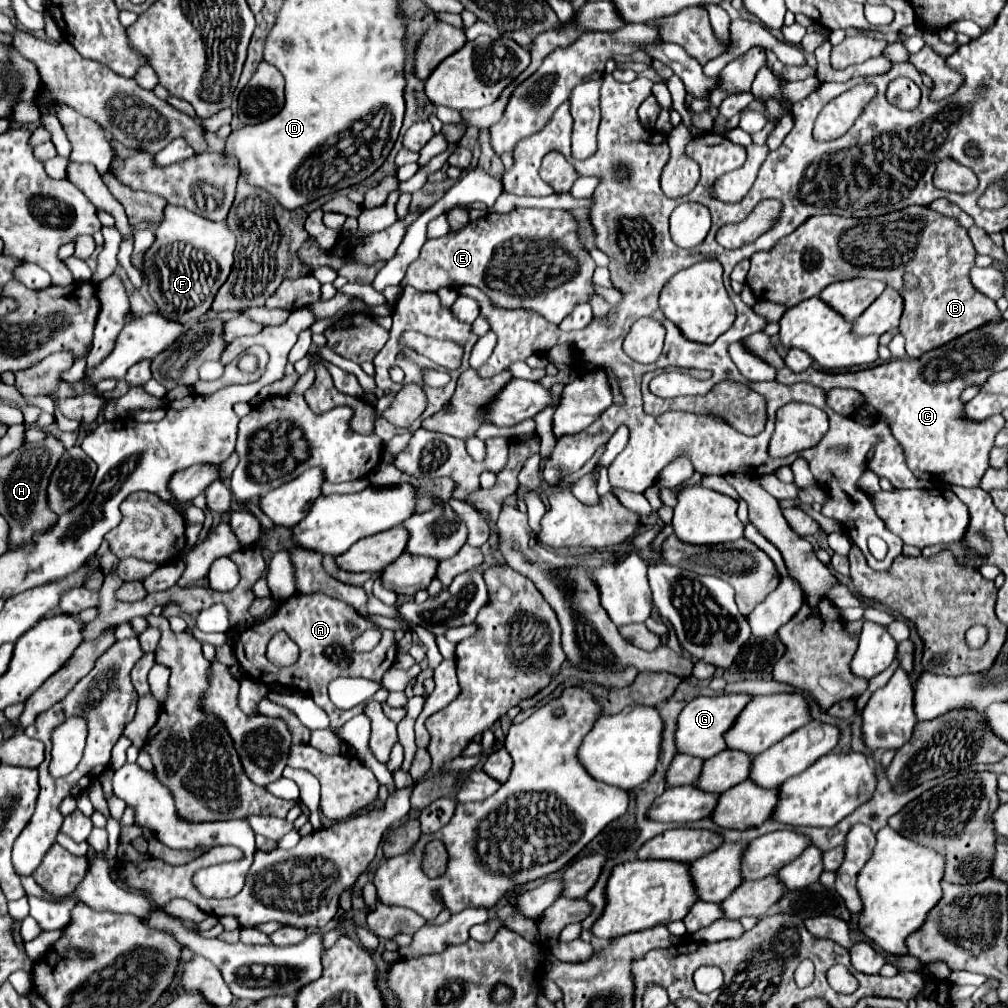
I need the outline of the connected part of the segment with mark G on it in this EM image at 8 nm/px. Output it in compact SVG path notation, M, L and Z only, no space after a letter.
M721 693L715 697L697 697L691 703L687 703L687 707L679 715L677 733L675 733L679 753L709 759L721 753L723 749L727 749L725 733L727 729L731 729L731 725L735 725L735 719L751 699L753 695L747 695L747 693Z

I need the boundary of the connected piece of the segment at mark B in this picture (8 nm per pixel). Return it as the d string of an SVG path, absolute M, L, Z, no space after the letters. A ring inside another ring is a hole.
M911 205L895 213L865 219L845 219L837 215L809 217L791 235L783 237L783 241L779 241L771 251L761 251L751 257L747 285L753 289L757 299L793 307L809 297L819 295L835 281L853 277L879 279L887 287L899 289L905 299L899 331L907 339L907 355L917 359L971 329L1001 321L995 301L971 285L969 271L973 267L975 249L967 229L963 229L955 217L941 217L941 213L935 213L929 207ZM847 229L879 231L867 231L873 235L863 235L867 241L859 243L853 255L849 255L849 249L839 245ZM907 273L913 273L917 279L913 287L909 287L905 281Z

